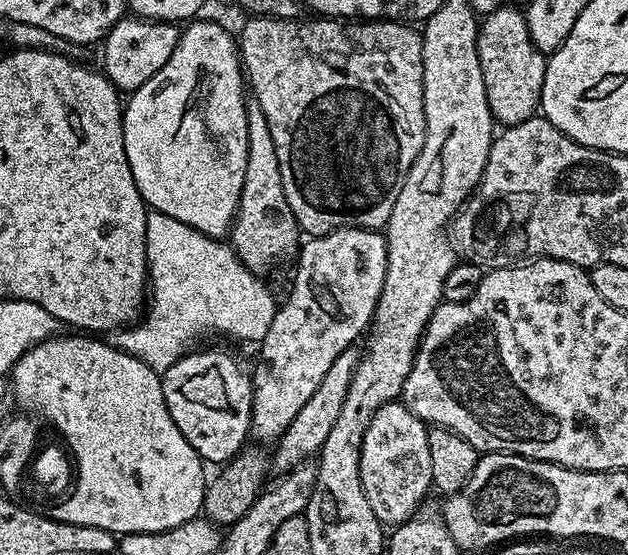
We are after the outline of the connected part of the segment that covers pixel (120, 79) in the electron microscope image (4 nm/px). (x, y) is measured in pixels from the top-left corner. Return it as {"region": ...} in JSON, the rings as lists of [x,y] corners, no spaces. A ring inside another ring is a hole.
{"region":[[[123,16],[104,38],[101,68],[115,89],[126,95],[135,93],[148,83],[148,79],[152,79],[152,75],[156,75],[156,71],[160,71],[160,67],[164,67],[164,63],[168,63],[172,51],[176,51],[178,46],[179,32],[179,26],[172,21],[147,21],[144,17]]]}

